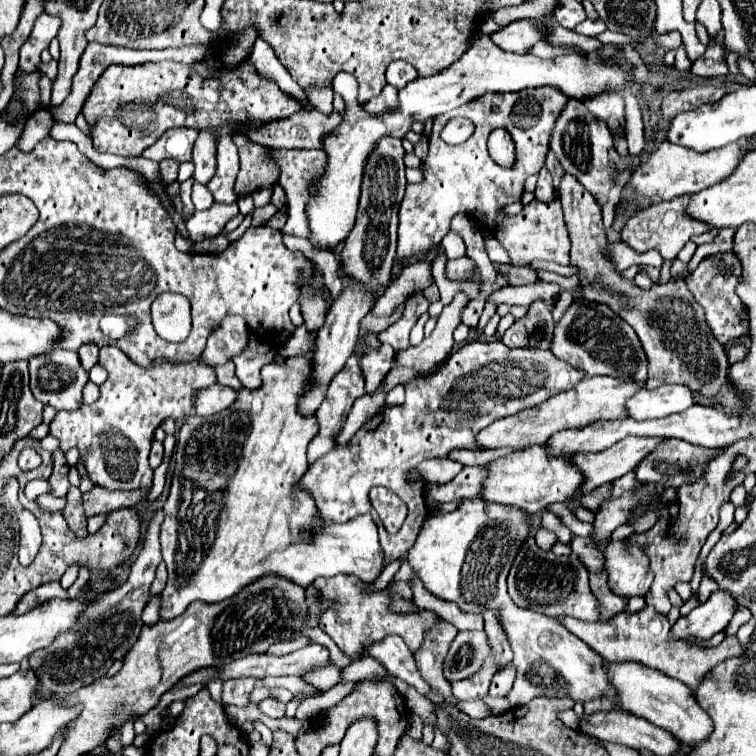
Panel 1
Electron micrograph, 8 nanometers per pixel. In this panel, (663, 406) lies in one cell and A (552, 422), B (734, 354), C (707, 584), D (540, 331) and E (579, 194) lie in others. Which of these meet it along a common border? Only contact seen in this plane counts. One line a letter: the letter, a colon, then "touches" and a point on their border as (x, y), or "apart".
A: touches (628, 398)
B: apart
C: apart
D: apart
E: touches (672, 383)

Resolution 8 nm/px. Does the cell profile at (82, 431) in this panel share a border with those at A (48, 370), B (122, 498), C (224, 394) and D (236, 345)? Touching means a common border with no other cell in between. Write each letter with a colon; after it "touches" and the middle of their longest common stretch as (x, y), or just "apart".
A: touches (70, 410)
B: touches (121, 490)
C: touches (195, 395)
D: touches (206, 363)

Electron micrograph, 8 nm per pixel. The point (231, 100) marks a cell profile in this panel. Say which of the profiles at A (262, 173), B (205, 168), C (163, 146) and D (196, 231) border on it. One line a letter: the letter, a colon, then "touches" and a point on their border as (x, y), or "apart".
A: touches (239, 163)
B: touches (216, 151)
C: touches (170, 128)
D: touches (225, 203)

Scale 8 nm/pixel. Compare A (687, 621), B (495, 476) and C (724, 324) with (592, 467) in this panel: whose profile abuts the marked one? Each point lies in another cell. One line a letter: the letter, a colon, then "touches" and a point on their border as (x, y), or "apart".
A: apart
B: touches (581, 474)
C: apart

